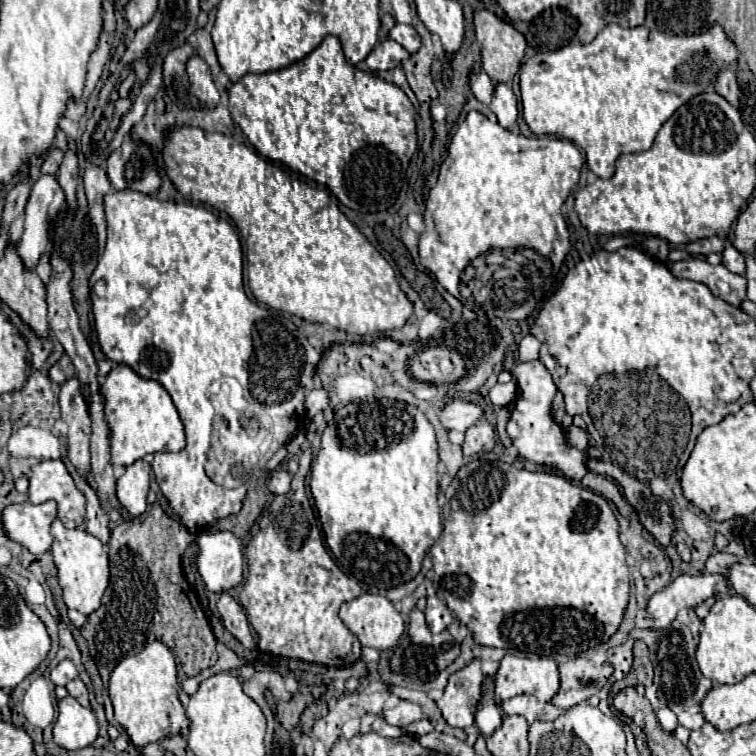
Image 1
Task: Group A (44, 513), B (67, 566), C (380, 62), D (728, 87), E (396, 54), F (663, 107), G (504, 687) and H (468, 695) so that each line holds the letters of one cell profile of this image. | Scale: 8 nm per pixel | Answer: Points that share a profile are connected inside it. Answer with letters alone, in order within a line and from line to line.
A
B
C E
D
F
G
H

